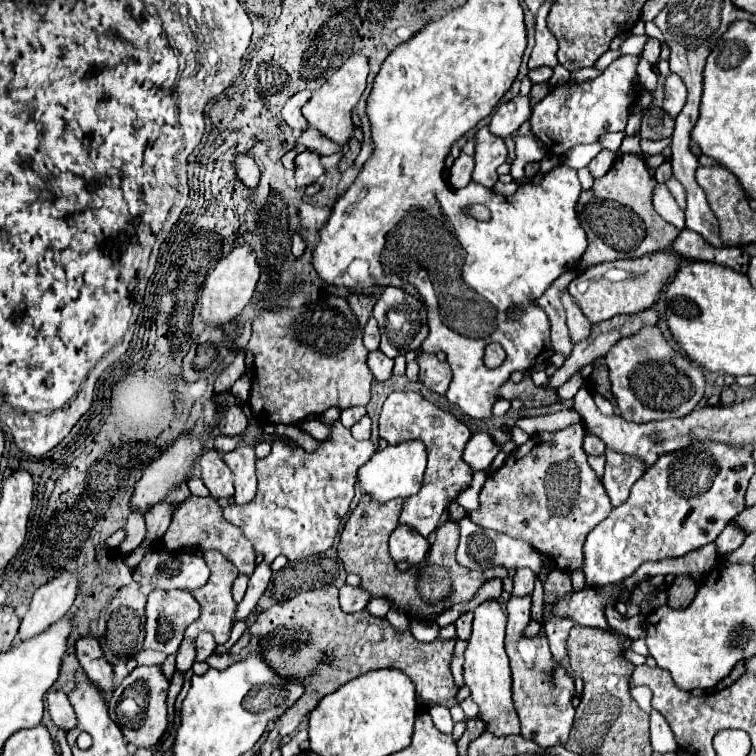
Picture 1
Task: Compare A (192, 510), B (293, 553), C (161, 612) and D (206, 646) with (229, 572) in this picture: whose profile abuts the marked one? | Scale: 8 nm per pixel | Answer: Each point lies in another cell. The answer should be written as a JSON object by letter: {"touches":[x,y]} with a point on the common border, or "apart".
{"A":{"touches":[225,557]},"B":"apart","C":{"touches":[191,622]},"D":{"touches":[196,639]}}

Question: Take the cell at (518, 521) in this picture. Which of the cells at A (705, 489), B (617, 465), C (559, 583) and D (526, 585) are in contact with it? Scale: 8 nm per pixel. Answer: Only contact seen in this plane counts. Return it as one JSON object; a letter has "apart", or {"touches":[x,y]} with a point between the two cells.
{"A":{"touches":[589,533]},"B":{"touches":[607,494]},"C":{"touches":[562,569]},"D":"apart"}

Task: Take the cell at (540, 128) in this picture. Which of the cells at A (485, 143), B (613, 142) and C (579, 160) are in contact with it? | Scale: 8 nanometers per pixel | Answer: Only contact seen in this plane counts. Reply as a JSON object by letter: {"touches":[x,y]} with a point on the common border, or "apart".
{"A":"apart","B":{"touches":[609,131]},"C":{"touches":[578,144]}}

